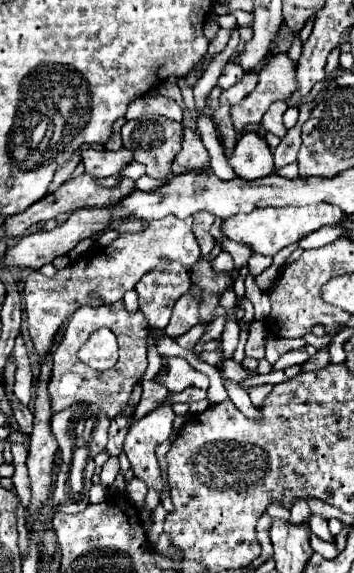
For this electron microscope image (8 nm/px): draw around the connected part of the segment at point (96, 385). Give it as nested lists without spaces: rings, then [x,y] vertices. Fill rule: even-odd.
[[[123,302],[99,308],[82,306],[69,318],[63,339],[53,352],[51,378],[47,384],[51,408],[53,412],[61,412],[73,402],[85,402],[85,404],[97,404],[107,414],[107,418],[115,418],[127,406],[131,390],[141,380],[145,370],[147,370],[147,320],[143,318],[143,314],[139,312],[129,314]],[[101,327],[111,328],[119,340],[119,360],[113,368],[103,372],[89,368],[77,357],[79,348],[95,330]]]

